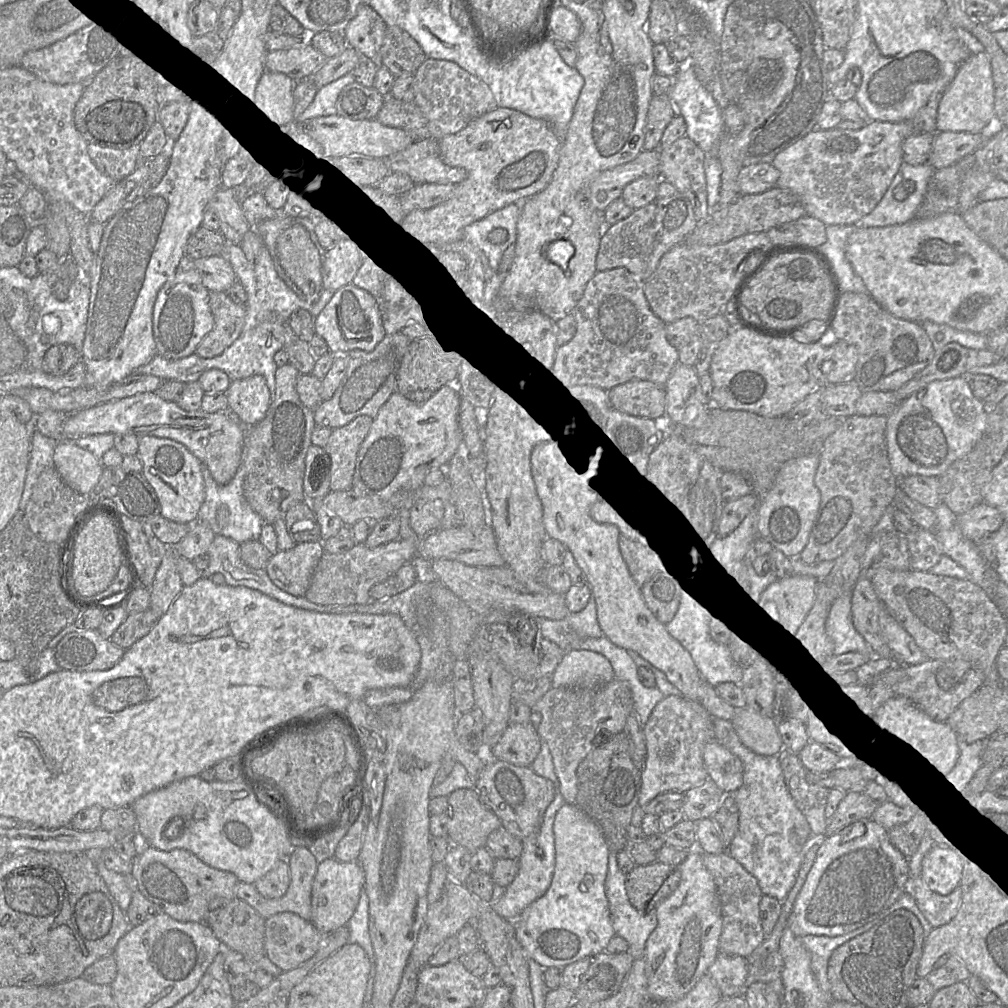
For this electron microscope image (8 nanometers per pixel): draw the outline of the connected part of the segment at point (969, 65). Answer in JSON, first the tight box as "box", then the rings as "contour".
{"box":[936,51,996,138],"contour":[[[983,51],[971,54],[959,66],[956,76],[942,94],[938,105],[936,131],[982,133],[985,138],[991,136],[991,128],[996,126],[994,113],[994,83],[989,55]]]}

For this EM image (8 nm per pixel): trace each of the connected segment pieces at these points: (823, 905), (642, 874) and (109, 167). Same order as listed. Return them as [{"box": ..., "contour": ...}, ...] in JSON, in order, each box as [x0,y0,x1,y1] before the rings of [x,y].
[{"box":[787,818,909,937],"contour":[[[872,818],[853,822],[831,836],[820,839],[815,861],[794,902],[787,928],[797,937],[844,935],[863,926],[873,916],[893,905],[906,892],[909,878],[909,860],[893,846],[888,830]]]},{"box":[626,862,681,915],"contour":[[[661,862],[636,865],[626,875],[629,902],[642,915],[655,910],[677,888],[681,879],[679,866]]]},{"box":[87,143,141,182],"contour":[[[88,143],[87,152],[97,168],[116,182],[130,175],[139,165],[141,157],[140,144],[115,149]]]}]

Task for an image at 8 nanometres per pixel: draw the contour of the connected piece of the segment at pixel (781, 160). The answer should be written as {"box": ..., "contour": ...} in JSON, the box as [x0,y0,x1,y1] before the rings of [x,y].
{"box":[771,121,917,225],"contour":[[[869,121],[857,130],[815,129],[799,141],[779,152],[771,162],[779,171],[776,182],[779,188],[792,190],[802,202],[806,214],[825,225],[855,225],[880,202],[900,169],[903,141],[917,133],[910,121]]]}

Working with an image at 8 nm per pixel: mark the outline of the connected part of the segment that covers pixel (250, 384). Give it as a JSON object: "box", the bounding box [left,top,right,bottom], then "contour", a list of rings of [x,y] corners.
{"box":[225,375,271,426],"contour":[[[262,375],[233,380],[225,393],[228,408],[244,426],[254,426],[262,421],[271,404],[271,394]]]}

